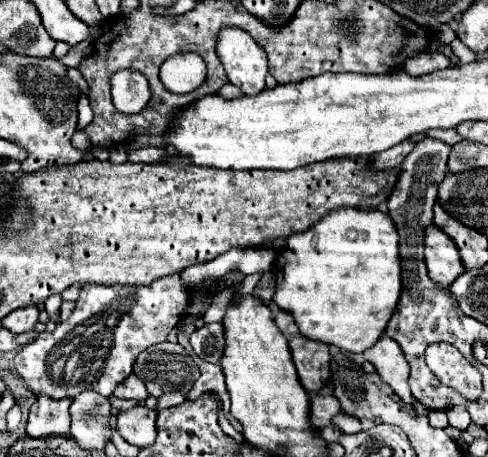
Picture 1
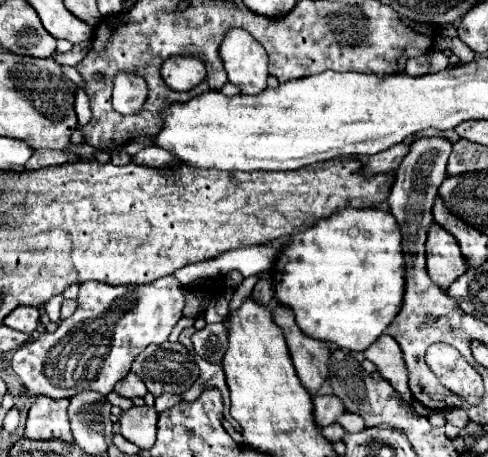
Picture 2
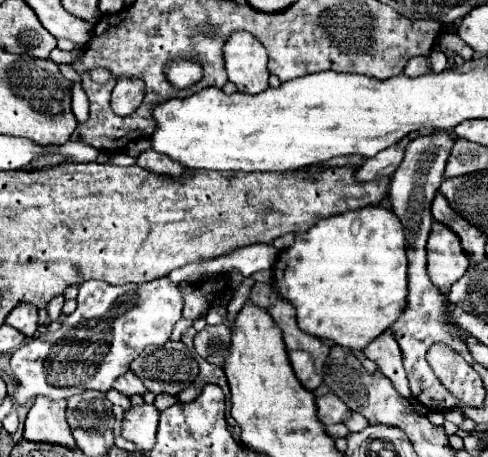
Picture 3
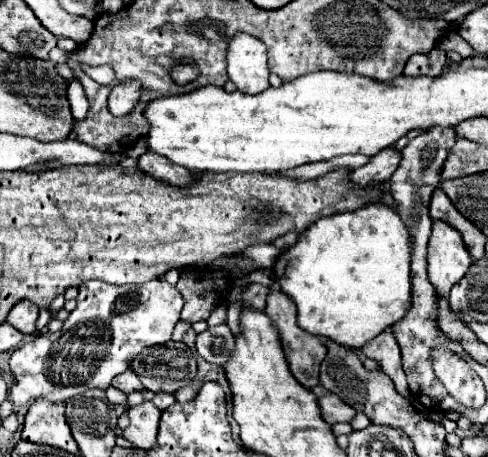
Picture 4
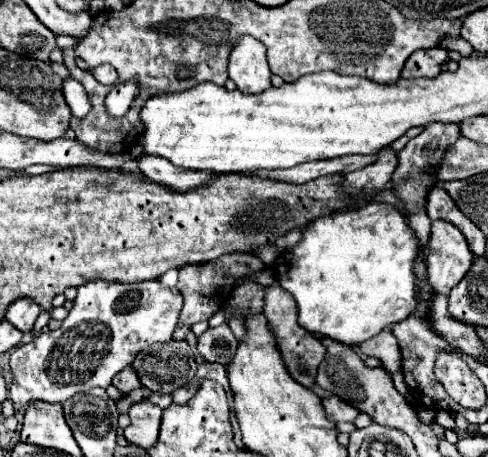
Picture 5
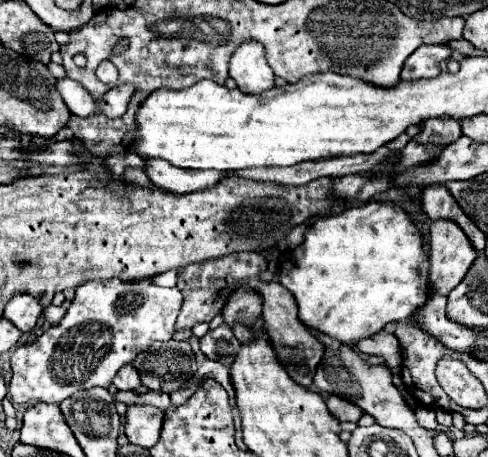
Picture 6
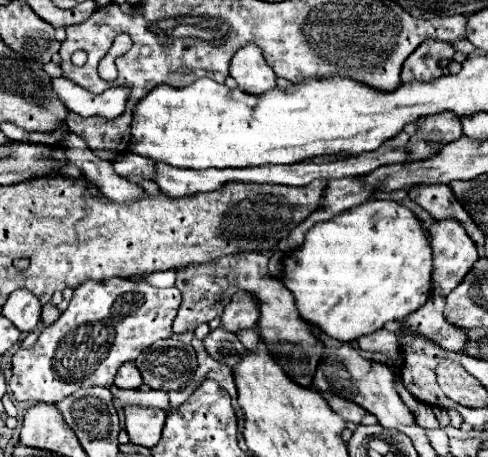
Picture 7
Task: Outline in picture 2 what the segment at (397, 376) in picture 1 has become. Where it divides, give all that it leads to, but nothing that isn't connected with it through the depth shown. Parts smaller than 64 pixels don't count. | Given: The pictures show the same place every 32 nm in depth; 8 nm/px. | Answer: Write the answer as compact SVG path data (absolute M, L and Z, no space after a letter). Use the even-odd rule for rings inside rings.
M382 334L374 344L370 344L364 350L364 358L368 358L370 362L376 364L378 372L394 386L394 390L406 400L412 400L412 392L408 388L408 376L406 376L406 366L402 360L402 352L400 346L396 344L396 340L392 340L392 336Z

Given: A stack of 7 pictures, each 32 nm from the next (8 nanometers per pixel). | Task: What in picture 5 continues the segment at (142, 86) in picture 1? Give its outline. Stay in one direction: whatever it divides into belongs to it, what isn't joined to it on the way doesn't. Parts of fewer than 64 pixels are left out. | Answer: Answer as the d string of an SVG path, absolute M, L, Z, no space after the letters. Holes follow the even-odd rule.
M126 82L126 84L116 84L112 88L112 92L106 96L108 102L108 114L114 118L120 118L128 112L134 96L138 94L138 86L134 82Z

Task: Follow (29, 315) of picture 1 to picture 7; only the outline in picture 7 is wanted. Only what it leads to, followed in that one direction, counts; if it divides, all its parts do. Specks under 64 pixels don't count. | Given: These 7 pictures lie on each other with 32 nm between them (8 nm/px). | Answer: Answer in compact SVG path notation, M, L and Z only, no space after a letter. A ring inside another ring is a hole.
M18 288L10 294L8 302L2 308L2 314L24 334L32 332L40 322L40 308L42 304L38 298L28 292L26 288Z

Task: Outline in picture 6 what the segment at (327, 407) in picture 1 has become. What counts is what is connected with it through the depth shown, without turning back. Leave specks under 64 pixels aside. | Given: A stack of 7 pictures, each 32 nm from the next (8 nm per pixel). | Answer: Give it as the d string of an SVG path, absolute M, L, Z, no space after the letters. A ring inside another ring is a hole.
M328 396L326 404L328 404L328 410L336 418L340 418L342 422L358 422L360 416L364 414L360 408L356 408L356 404L352 404L352 402L348 402L348 400L340 398L340 396Z

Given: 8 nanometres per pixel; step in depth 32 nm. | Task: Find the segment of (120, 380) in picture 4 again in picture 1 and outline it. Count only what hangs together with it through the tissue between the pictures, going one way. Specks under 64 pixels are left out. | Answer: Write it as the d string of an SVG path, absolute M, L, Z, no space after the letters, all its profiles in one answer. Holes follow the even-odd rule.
M132 374L128 376L128 380L124 380L124 384L116 386L114 396L126 398L126 400L146 400L148 390L144 388L144 382L136 374Z

